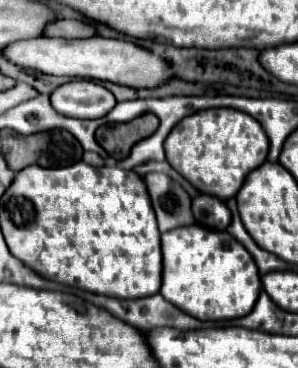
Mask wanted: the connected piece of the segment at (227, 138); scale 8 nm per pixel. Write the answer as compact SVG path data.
M233 108L199 110L183 118L165 140L167 162L199 192L219 200L233 198L245 176L267 160L269 140L259 122Z

